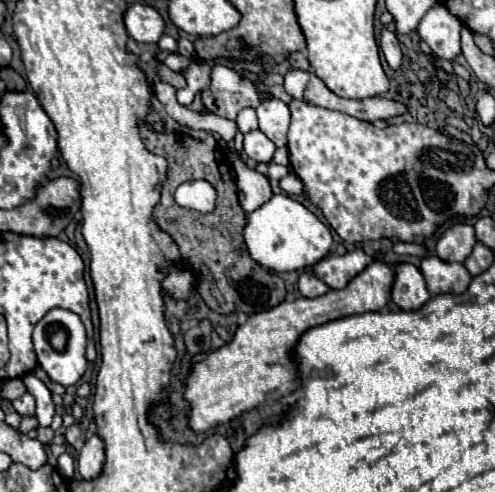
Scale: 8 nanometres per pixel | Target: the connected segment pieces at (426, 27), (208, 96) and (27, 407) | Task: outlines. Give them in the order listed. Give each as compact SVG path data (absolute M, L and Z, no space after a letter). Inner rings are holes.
M435 4L429 8L429 12L419 22L417 34L427 46L433 50L435 56L453 60L461 54L459 48L459 32L461 32L461 20L457 16L451 16L443 4Z
M213 62L211 84L201 90L201 100L207 112L227 120L235 120L237 112L245 106L257 108L261 104L253 82L221 62Z
M29 392L23 394L23 396L19 396L19 398L15 398L11 404L13 404L13 408L21 416L33 416L35 414L35 398Z

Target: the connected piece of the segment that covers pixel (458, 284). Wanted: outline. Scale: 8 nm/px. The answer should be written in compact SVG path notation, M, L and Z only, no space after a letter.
M425 256L421 260L421 272L431 294L453 292L461 294L471 282L471 274L459 262L445 262L439 256Z

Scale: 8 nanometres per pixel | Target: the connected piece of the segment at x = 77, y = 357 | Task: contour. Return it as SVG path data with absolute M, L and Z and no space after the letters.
M53 308L49 310L35 326L33 330L33 344L35 344L35 354L39 366L49 374L53 382L59 382L63 386L77 384L79 378L87 370L87 360L85 360L85 328L83 322L77 314L63 310L63 308Z

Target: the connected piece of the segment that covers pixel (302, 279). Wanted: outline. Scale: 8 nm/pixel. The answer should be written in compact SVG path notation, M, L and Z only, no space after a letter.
M303 270L301 274L299 274L299 292L303 294L303 296L307 296L307 298L317 298L317 296L323 296L327 290L329 290L329 286L323 282L323 280L319 280L311 270Z

